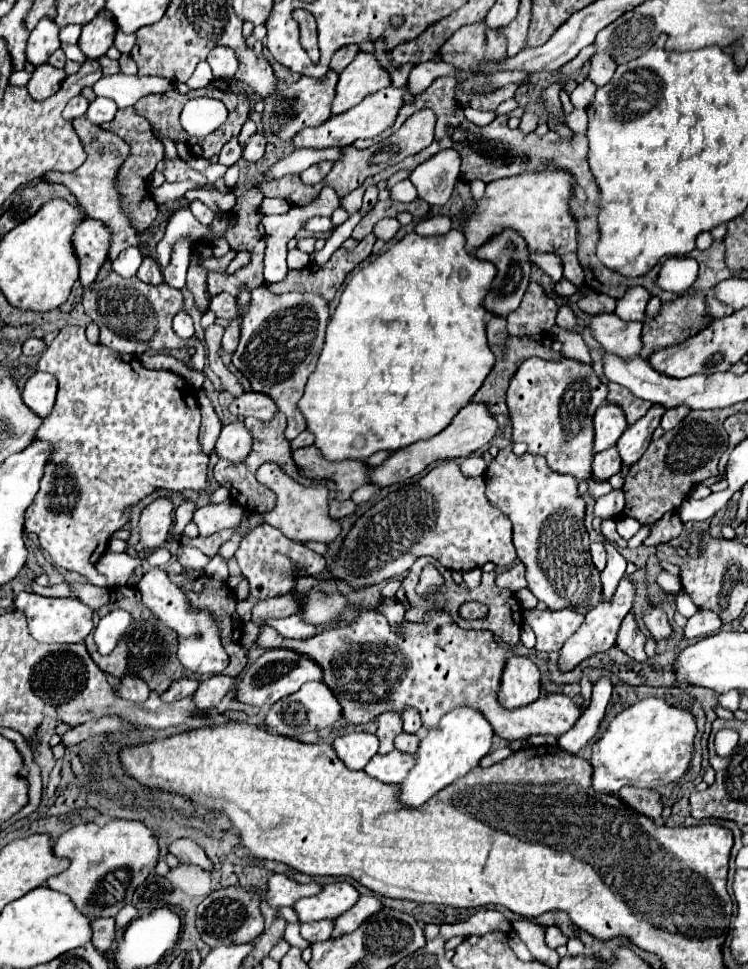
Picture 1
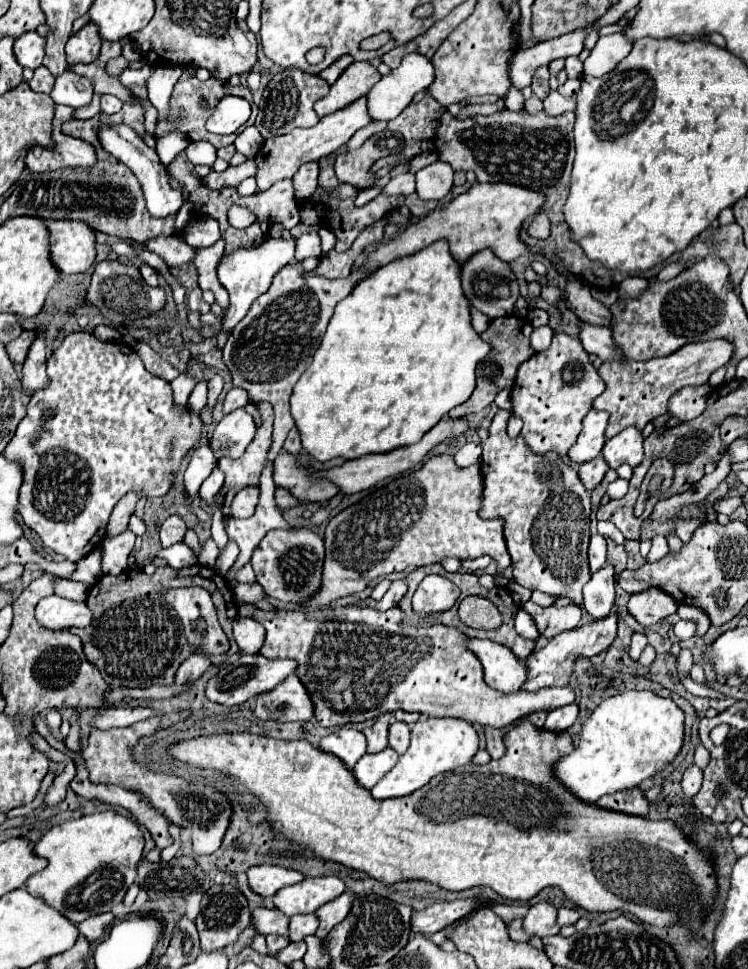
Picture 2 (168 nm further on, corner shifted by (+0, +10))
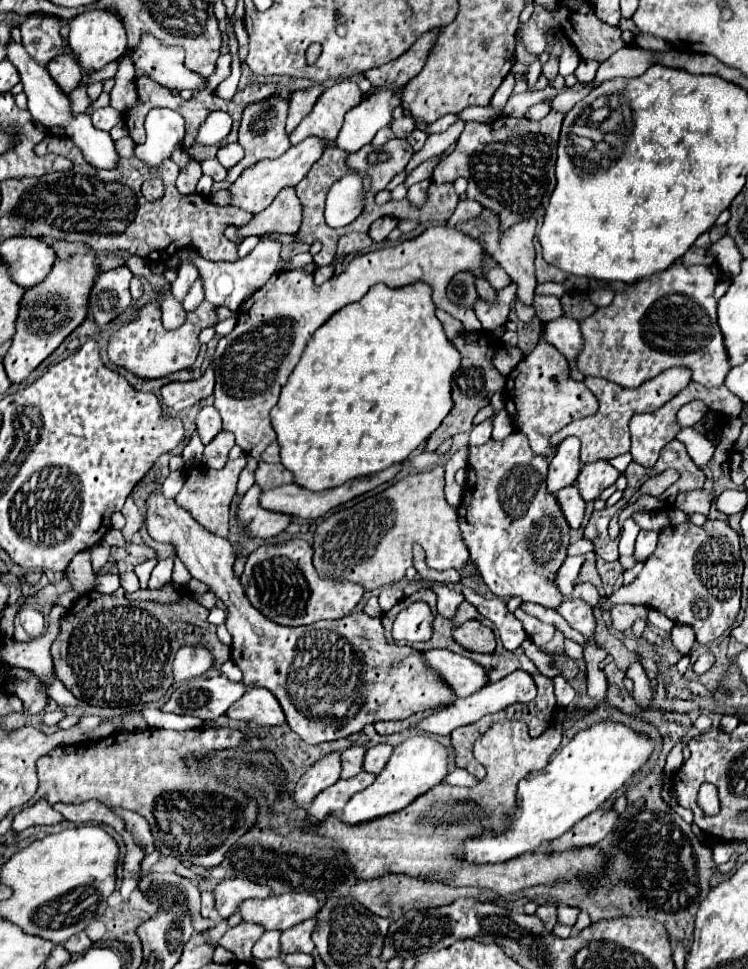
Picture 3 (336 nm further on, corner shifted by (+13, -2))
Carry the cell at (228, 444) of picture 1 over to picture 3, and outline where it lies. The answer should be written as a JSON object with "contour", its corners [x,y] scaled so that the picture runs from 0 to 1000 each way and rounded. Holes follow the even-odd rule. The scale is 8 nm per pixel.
{"contour":[[[290,447],[290,451],[285,451],[285,455],[279,459],[274,459],[274,467],[271,467],[271,478],[282,484],[295,484],[301,482],[303,474],[306,474],[306,465],[314,459],[311,455],[311,447]]]}

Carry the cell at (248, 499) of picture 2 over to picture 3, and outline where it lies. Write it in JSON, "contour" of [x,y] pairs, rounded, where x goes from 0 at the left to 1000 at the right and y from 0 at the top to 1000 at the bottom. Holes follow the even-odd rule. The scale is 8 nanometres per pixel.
{"contour":[[[333,472],[333,478],[330,482],[322,486],[322,492],[320,492],[320,501],[317,501],[317,511],[325,513],[330,509],[330,505],[341,498],[341,484],[344,484],[344,476],[338,472]]]}

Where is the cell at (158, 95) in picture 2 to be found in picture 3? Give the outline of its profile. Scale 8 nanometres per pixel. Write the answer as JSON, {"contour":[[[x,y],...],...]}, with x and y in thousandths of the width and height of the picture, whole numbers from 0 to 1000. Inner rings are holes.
{"contour":[[[170,57],[156,61],[156,77],[154,77],[154,90],[148,94],[148,108],[162,117],[186,108],[180,90],[180,67]]]}

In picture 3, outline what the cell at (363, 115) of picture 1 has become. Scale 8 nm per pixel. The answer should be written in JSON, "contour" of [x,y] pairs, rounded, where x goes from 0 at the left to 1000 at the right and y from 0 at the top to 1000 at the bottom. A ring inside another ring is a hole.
{"contour":[[[410,141],[408,146],[402,146],[400,150],[386,152],[376,162],[370,164],[354,164],[354,166],[344,166],[344,170],[336,170],[333,174],[328,174],[322,179],[322,183],[306,193],[309,197],[309,212],[333,218],[333,220],[349,220],[354,214],[362,212],[362,207],[370,203],[370,199],[378,193],[394,193],[418,172],[421,166],[426,166],[426,162],[434,158],[434,154],[440,154],[440,146],[429,146],[429,141]]]}

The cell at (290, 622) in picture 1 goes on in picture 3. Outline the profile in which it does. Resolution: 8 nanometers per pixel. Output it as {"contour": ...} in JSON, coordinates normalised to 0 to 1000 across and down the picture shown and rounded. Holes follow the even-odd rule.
{"contour":[[[515,606],[515,608],[507,612],[507,622],[509,622],[512,633],[520,631],[525,624],[531,624],[536,618],[539,618],[539,610],[531,608],[531,606]]]}

